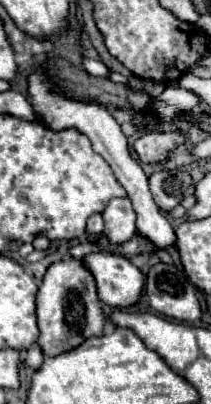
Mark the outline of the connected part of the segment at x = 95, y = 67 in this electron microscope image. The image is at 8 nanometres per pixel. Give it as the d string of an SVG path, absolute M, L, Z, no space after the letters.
M84 57L84 67L86 67L86 71L90 73L90 75L94 75L94 77L102 77L102 79L106 79L108 77L108 67L104 65L104 63L100 63L100 61L94 61L94 59L88 59L88 57Z

